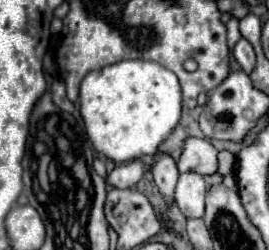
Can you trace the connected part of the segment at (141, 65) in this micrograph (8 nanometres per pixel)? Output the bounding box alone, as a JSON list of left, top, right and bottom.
[81,59,181,163]

